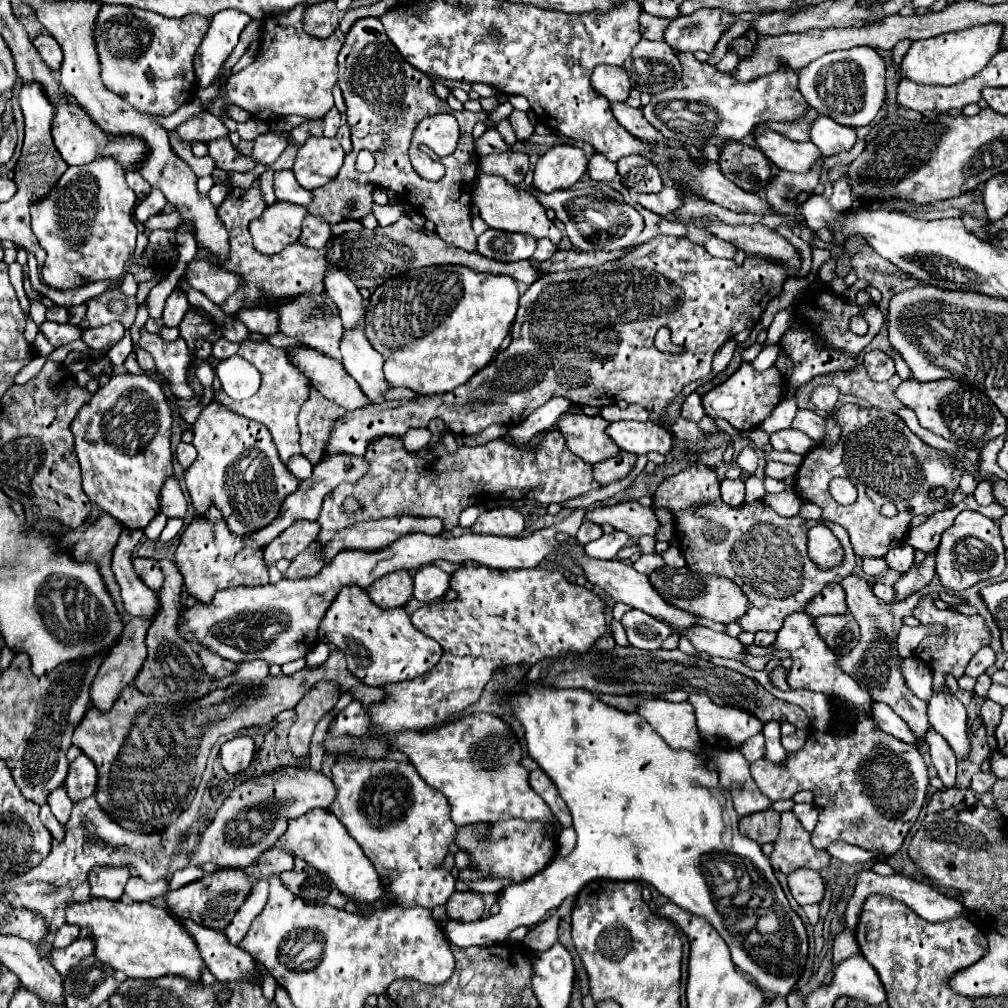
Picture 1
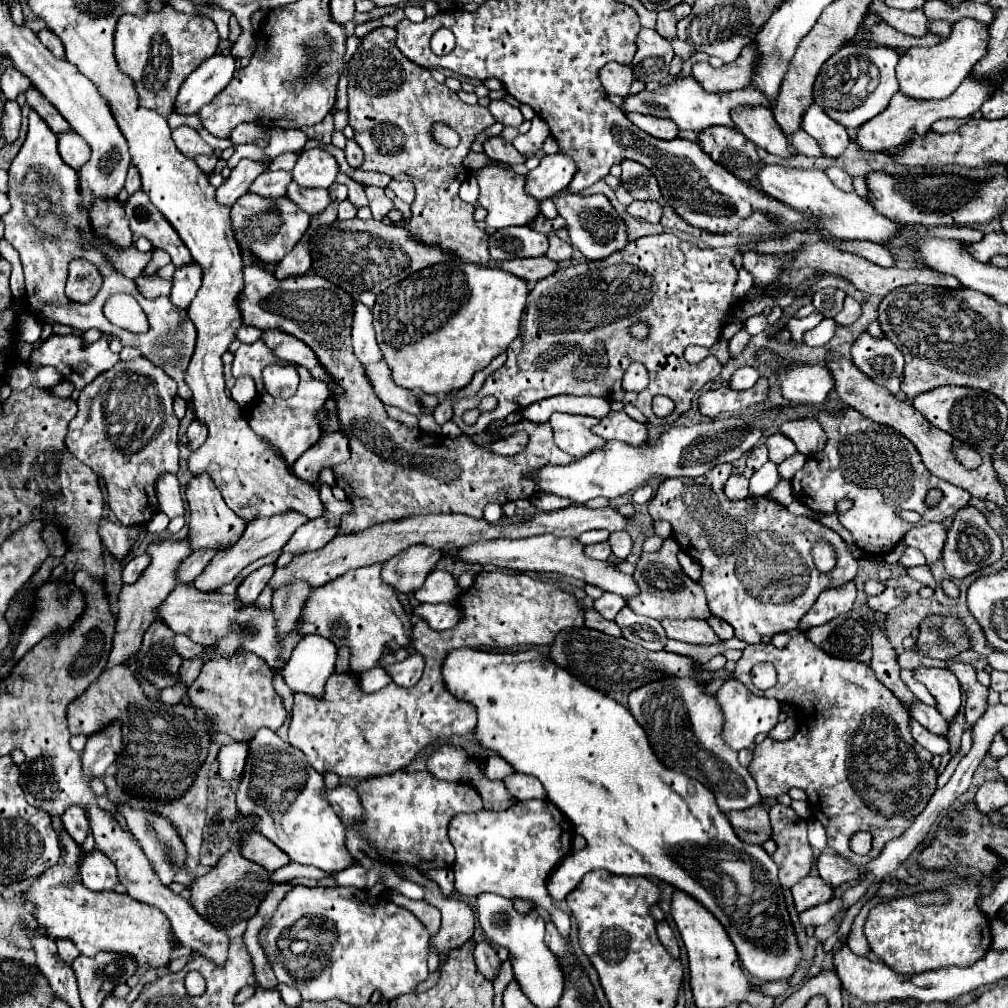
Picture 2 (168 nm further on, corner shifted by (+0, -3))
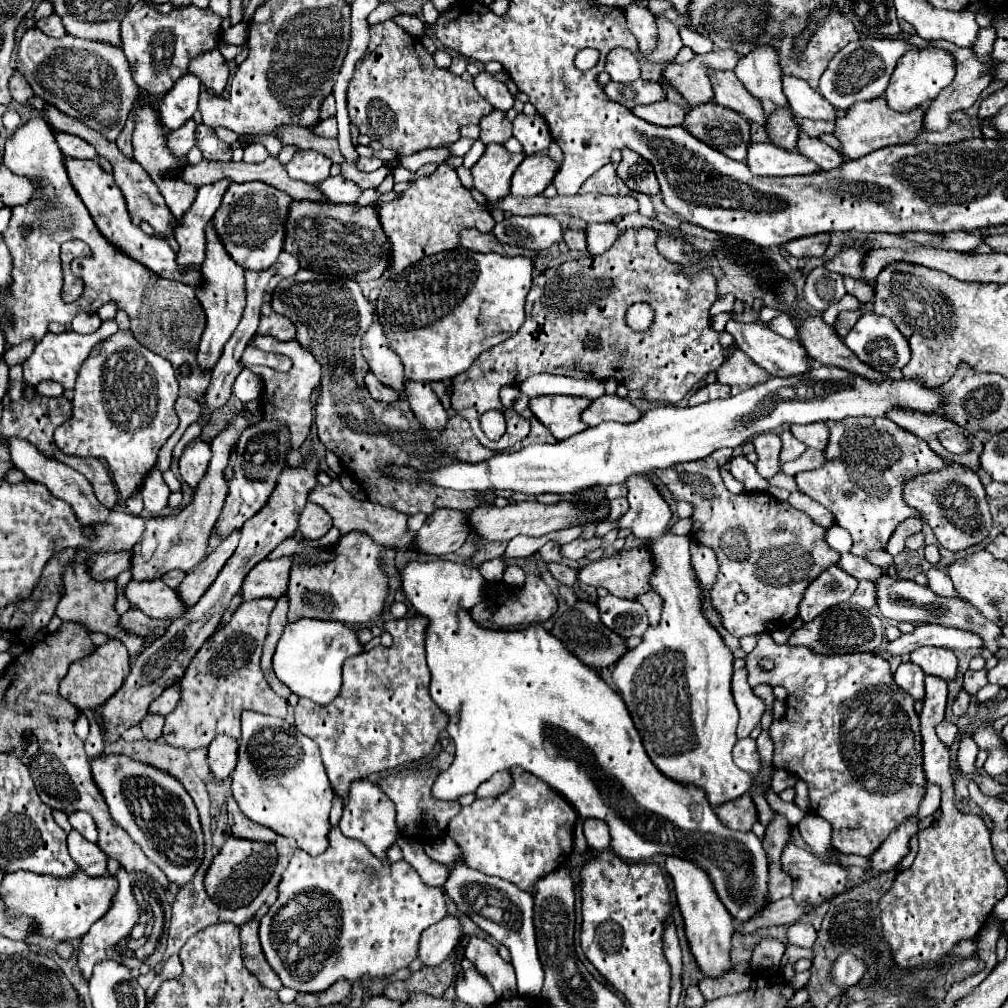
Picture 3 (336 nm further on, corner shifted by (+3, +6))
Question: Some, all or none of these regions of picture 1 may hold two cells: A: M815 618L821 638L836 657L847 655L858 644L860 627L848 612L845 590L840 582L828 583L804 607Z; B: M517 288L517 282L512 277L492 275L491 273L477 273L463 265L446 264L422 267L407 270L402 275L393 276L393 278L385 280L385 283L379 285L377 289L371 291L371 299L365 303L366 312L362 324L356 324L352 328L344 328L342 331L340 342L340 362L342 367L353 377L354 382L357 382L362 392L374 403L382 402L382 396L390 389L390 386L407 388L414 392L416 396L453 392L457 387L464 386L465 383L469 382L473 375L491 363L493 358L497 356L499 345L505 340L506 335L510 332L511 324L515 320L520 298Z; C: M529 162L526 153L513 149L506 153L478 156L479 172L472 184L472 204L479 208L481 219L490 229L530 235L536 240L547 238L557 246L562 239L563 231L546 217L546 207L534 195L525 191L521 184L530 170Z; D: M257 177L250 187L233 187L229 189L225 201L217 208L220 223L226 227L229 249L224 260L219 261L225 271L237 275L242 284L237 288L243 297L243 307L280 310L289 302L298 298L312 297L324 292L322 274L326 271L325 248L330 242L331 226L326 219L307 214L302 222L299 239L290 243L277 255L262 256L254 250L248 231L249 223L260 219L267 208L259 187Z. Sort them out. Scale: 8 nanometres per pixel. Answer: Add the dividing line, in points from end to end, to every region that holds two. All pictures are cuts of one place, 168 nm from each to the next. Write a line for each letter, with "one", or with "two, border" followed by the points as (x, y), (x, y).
A: two, border (848, 612), (842, 614), (821, 614), (815, 618)
B: two, border (363, 323), (364, 335), (383, 358), (382, 372), (389, 386)
C: two, border (479, 171), (501, 176), (507, 182), (515, 186), (521, 186)
D: two, border (297, 240), (307, 246), (324, 251)

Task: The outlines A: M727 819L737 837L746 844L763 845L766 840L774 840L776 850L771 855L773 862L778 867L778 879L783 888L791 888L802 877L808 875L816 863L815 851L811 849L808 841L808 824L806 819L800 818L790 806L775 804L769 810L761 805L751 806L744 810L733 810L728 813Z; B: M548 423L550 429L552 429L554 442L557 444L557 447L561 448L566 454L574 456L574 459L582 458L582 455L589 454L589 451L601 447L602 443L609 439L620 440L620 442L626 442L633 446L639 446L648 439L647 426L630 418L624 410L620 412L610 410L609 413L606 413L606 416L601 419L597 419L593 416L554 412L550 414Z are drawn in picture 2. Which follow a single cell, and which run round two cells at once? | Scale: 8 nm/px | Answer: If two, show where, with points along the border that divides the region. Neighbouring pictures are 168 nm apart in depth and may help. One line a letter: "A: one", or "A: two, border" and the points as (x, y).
A: two, border (768, 810), (769, 824), (771, 838)
B: two, border (599, 419), (591, 430), (603, 441)

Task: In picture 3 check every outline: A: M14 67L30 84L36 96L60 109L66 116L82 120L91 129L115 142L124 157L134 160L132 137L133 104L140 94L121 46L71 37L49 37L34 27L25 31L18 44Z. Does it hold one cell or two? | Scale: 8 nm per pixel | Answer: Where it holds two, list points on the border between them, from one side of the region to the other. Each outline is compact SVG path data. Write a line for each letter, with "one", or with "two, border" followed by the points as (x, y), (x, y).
A: two, border (131, 112), (123, 127), (115, 141)

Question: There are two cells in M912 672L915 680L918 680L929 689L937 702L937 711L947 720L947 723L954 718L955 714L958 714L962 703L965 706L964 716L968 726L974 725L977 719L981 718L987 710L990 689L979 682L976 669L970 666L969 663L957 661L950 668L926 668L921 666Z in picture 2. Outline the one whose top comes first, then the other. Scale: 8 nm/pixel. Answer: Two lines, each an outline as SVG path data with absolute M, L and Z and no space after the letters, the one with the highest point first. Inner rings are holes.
M957 661L951 669L961 685L965 721L968 726L972 726L987 710L990 689L979 682L976 669L969 663Z
M921 666L914 669L915 680L929 689L931 695L937 702L937 711L947 723L958 714L963 703L963 693L959 679L951 667L947 668L926 668Z

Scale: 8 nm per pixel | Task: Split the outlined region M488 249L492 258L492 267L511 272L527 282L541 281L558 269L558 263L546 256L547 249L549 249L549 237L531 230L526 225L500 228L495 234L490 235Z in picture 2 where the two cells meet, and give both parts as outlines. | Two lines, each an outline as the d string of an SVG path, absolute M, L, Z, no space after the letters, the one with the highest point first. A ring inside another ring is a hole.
M526 225L508 226L490 235L488 249L492 261L540 257L549 249L549 237Z
M546 255L531 258L517 258L514 260L491 261L492 267L506 270L515 274L527 282L541 281L558 269L558 263L549 259Z

